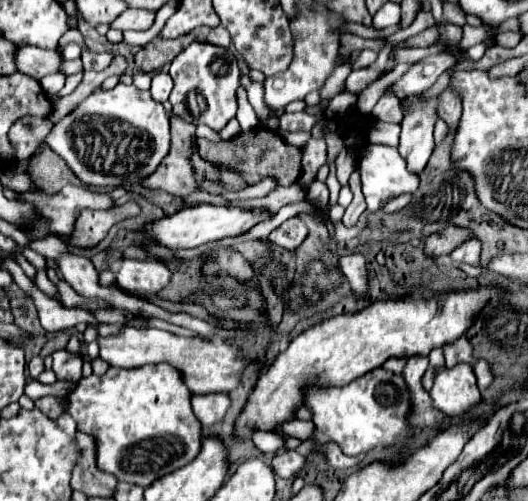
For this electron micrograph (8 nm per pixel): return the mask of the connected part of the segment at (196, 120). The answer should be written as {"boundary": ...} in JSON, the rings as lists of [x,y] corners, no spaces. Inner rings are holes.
{"boundary":[[[189,44],[173,62],[169,70],[175,88],[169,96],[173,114],[181,116],[191,124],[207,124],[215,132],[223,130],[225,124],[237,114],[237,88],[239,88],[239,66],[237,58],[227,48],[213,44]]]}

